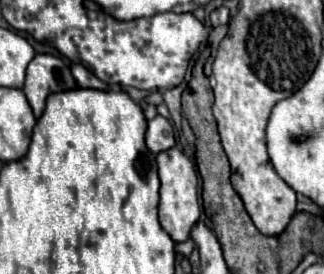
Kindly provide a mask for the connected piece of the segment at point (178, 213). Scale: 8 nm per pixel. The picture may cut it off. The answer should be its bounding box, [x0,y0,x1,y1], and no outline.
[156,148,200,244]

